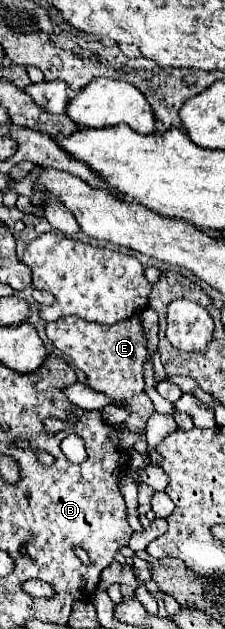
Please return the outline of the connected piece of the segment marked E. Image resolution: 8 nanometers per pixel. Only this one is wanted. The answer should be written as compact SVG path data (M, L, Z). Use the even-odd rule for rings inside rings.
M139 313L113 325L89 323L77 317L61 317L53 323L47 323L47 337L63 355L67 355L75 363L75 367L79 367L87 375L89 387L107 393L111 399L119 401L127 401L135 393L143 391L143 365L153 355L147 349L147 337Z

